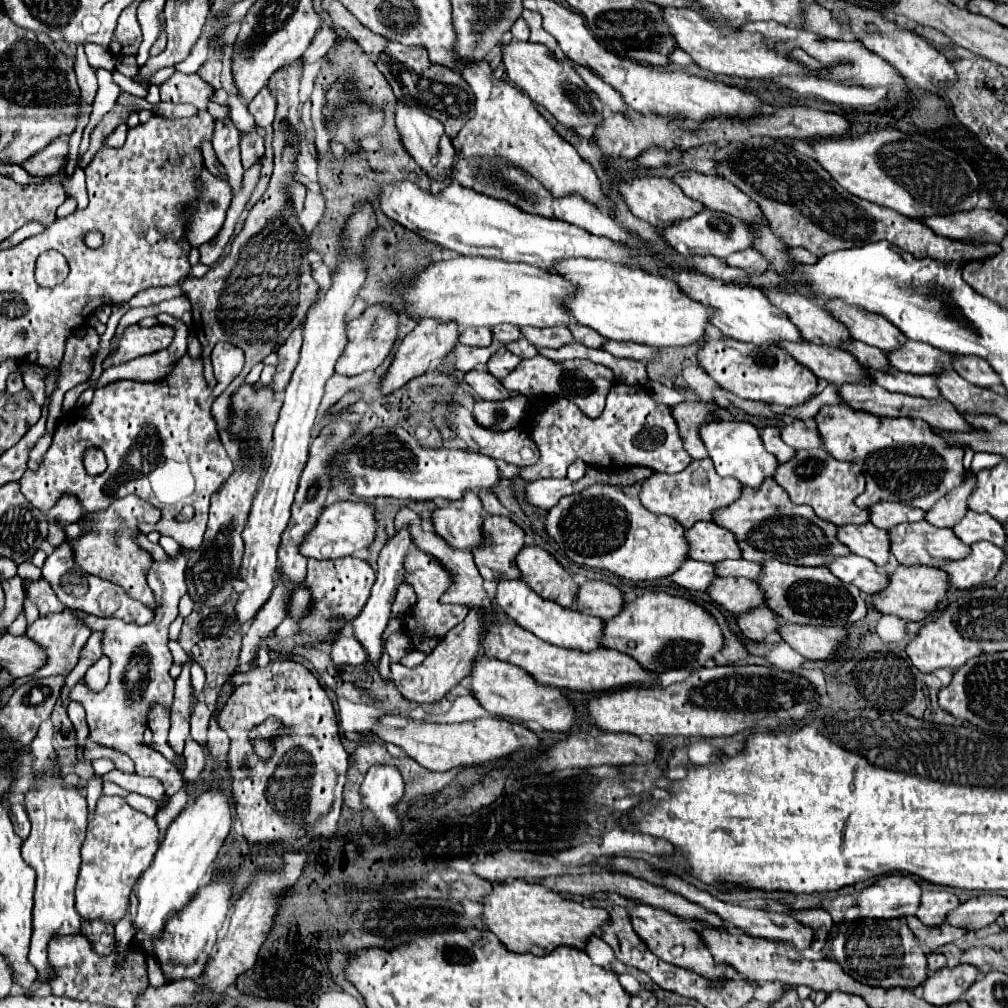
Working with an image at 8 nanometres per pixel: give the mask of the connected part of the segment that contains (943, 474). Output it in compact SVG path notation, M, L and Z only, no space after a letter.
M844 404L822 406L814 420L826 452L836 460L856 460L864 470L868 484L854 500L858 508L868 510L876 502L892 500L926 512L952 488L962 484L964 452L948 446L924 420L856 412Z

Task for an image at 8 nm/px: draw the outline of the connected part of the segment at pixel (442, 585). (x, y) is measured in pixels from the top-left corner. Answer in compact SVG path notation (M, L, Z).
M410 548L404 558L404 582L412 586L416 594L416 604L408 616L408 624L412 624L412 628L428 628L432 636L444 638L448 630L452 630L456 624L460 624L466 618L468 612L464 612L464 608L440 602L440 596L448 588L448 572L444 572L444 568L440 568L440 564L432 560L432 556L418 552L418 548Z

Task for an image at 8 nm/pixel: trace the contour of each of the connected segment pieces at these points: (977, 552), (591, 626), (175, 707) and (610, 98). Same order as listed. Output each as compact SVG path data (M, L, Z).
M976 542L970 546L970 554L962 560L952 560L942 566L948 574L948 582L964 590L970 586L986 584L994 580L1004 562L1002 548L996 548L988 542Z
M496 580L496 584L498 584L496 596L494 596L496 606L504 614L508 614L518 626L526 628L534 636L538 636L550 644L564 646L564 648L576 648L582 652L590 652L594 648L600 648L600 632L602 632L602 620L600 618L592 618L592 616L580 614L576 610L562 608L554 602L542 600L522 580Z
M190 659L184 668L180 678L176 680L176 692L174 692L174 702L172 702L172 726L170 726L170 736L168 736L168 746L174 750L176 756L182 756L184 750L184 740L190 736L190 712L192 706L196 704L196 698L190 692L190 668L193 663Z
M574 64L574 68L576 68L578 76L580 76L580 78L600 96L600 100L606 102L614 112L628 112L628 106L624 104L620 92L616 92L612 86L608 86L604 80L600 80L600 76L596 76L592 70L588 70L588 68L584 68L584 66L576 66L576 64Z

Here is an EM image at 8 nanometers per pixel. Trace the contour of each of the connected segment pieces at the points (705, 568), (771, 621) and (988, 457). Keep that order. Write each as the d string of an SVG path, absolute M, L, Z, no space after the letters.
M684 560L682 566L672 576L668 576L668 580L686 590L704 590L708 588L708 582L712 582L712 578L716 578L712 564L700 564L696 560Z
M756 606L748 612L740 612L740 614L734 614L736 618L736 624L740 628L740 632L750 638L750 640L756 640L756 642L764 642L766 634L770 632L776 632L776 614L774 612L768 612L768 608L764 606Z
M978 452L978 454L974 454L974 458L972 458L972 474L976 474L976 472L980 472L982 468L992 468L994 464L998 464L1002 460L1002 456L998 456L998 454L986 454L986 452Z

